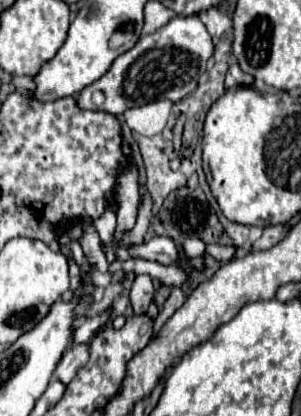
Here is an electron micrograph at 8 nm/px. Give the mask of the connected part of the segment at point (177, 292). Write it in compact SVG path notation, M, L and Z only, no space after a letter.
M172 288L172 292L170 292L170 296L168 296L168 300L166 300L166 304L164 304L164 308L160 310L160 314L158 314L158 318L156 318L156 322L154 322L154 334L158 336L160 334L160 330L162 330L162 326L166 324L166 320L184 304L184 292L180 290L180 288Z

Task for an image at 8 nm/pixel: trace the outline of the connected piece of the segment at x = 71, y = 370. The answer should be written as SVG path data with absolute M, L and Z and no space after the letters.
M78 344L72 346L70 352L66 352L62 356L62 360L58 362L54 376L58 380L62 380L62 384L70 384L70 380L76 376L76 372L88 362L88 346L86 344Z

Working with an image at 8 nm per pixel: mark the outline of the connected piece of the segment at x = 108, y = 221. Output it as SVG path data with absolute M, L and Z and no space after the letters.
M106 207L104 214L94 220L94 227L99 233L102 243L112 245L113 237L117 226L116 213L110 208Z

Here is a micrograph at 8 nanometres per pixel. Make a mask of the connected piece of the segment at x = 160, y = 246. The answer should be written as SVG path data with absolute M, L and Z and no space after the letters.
M156 236L154 240L140 244L140 246L128 246L128 254L132 258L146 258L146 260L154 260L164 266L178 264L178 248L166 236Z

